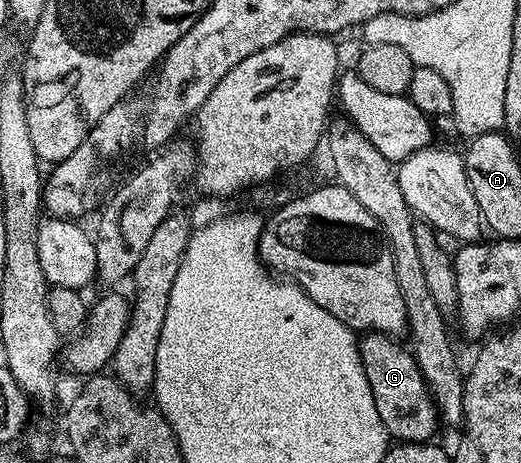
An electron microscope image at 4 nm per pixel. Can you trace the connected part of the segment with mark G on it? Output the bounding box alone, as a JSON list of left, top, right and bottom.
[358,332,440,442]

